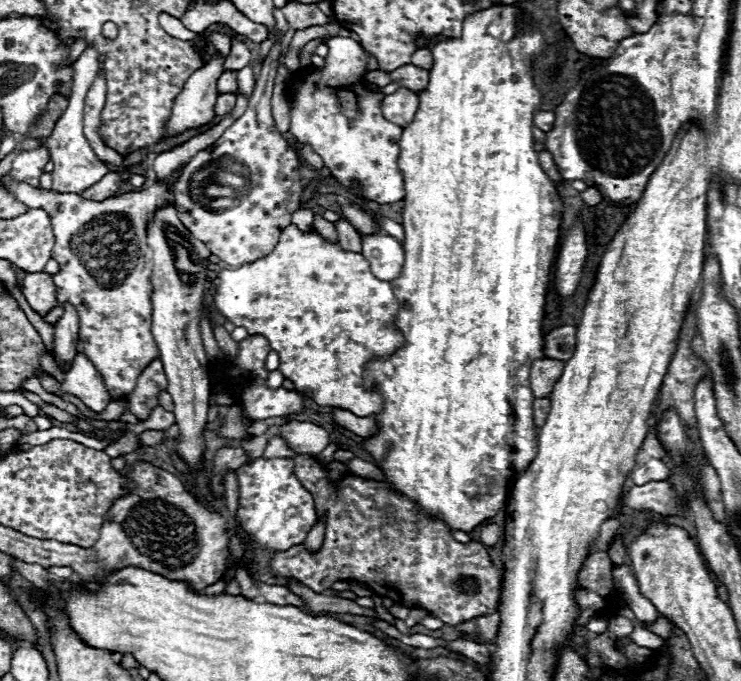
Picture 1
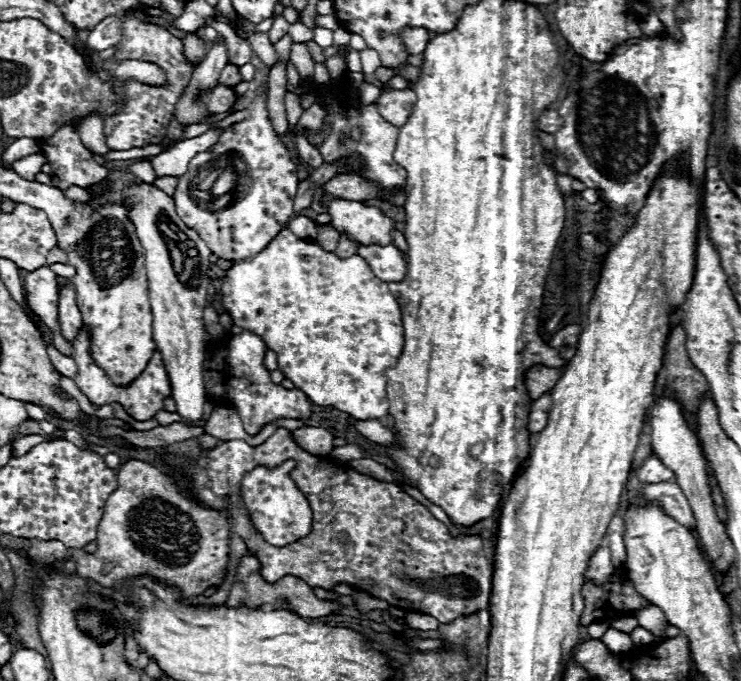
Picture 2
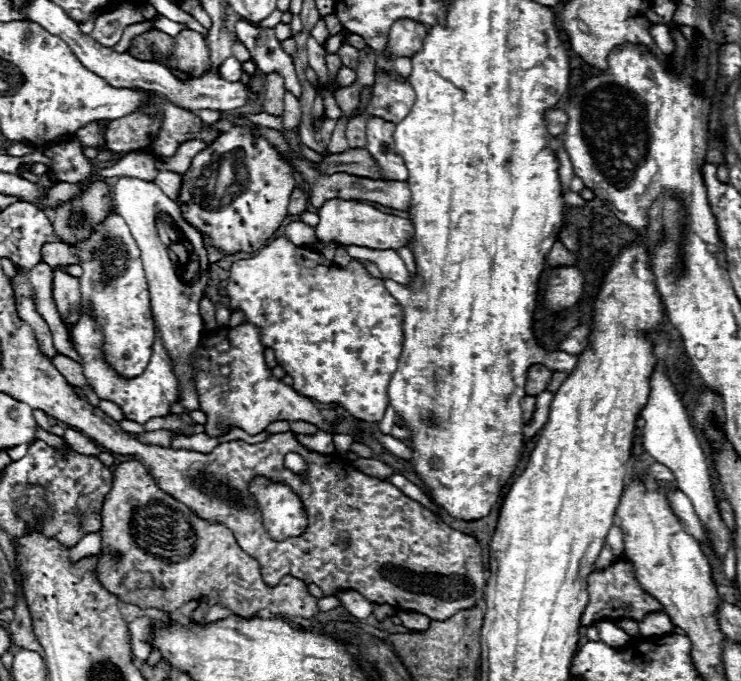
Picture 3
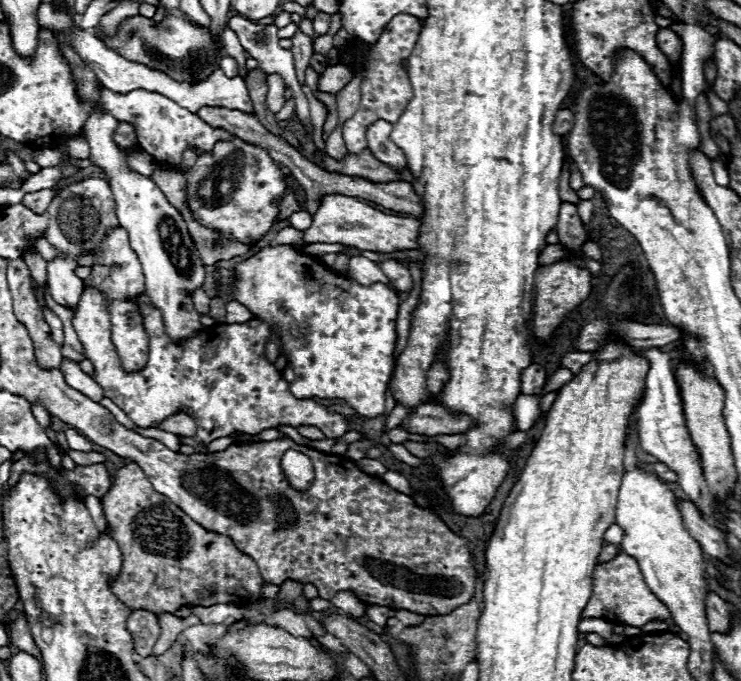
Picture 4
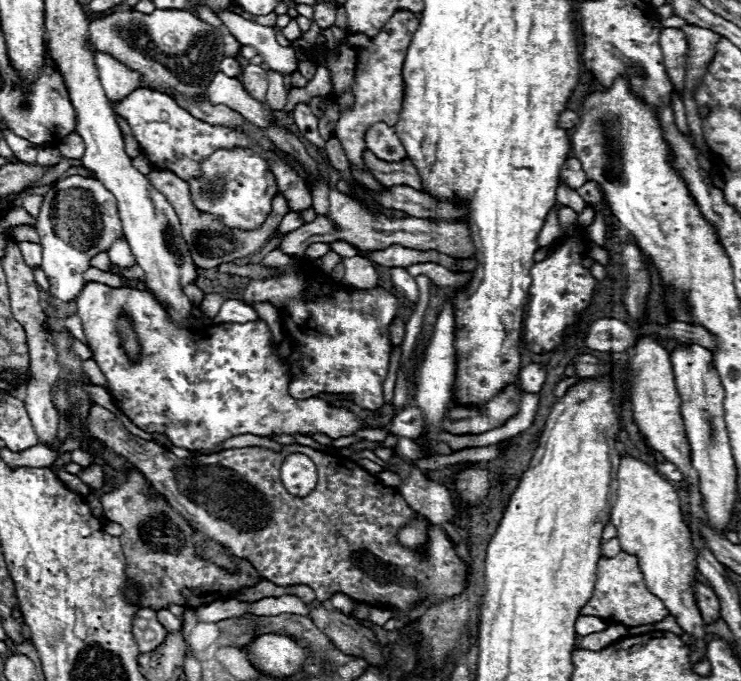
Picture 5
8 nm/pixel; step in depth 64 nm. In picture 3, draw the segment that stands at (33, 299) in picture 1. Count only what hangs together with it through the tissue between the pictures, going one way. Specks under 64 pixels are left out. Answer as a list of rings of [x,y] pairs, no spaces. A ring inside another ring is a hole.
[[[40,262],[28,272],[28,280],[32,284],[36,310],[46,320],[46,324],[48,324],[52,336],[54,336],[54,348],[60,354],[76,360],[76,352],[74,352],[74,348],[70,344],[68,332],[66,332],[66,328],[62,324],[62,318],[60,318],[60,314],[56,310],[56,304],[52,300],[52,268],[46,262]]]

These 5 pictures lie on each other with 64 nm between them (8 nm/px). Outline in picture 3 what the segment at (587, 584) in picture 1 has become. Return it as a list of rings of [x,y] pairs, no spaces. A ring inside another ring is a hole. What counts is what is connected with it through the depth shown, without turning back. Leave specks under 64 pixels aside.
[[[606,544],[606,546],[602,548],[602,552],[600,552],[600,556],[596,558],[596,570],[606,568],[606,566],[610,566],[612,562],[614,562],[614,554],[612,554],[612,548]]]

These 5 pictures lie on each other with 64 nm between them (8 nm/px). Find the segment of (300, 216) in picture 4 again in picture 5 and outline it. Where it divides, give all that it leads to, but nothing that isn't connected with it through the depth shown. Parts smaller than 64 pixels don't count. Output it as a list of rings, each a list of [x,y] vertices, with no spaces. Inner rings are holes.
[[[288,212],[288,214],[282,218],[282,222],[278,224],[278,232],[292,232],[292,230],[296,230],[296,228],[300,228],[300,226],[302,226],[300,214]]]

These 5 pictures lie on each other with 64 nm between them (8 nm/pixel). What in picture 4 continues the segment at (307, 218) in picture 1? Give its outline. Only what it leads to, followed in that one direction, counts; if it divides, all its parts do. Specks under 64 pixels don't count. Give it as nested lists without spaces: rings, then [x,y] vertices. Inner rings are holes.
[[[286,226],[286,228],[282,228],[282,230],[274,236],[274,240],[272,240],[268,246],[278,246],[278,244],[292,244],[292,242],[300,242],[300,236],[302,236],[302,232],[300,232],[300,230]]]

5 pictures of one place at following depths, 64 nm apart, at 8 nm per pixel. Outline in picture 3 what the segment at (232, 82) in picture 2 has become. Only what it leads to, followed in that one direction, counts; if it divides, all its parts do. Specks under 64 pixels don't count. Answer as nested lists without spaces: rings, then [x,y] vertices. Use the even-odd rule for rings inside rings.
[[[230,56],[228,60],[224,60],[224,64],[220,64],[220,74],[222,74],[226,80],[232,80],[232,82],[240,80],[240,76],[242,76],[240,62],[238,62],[234,56]]]

